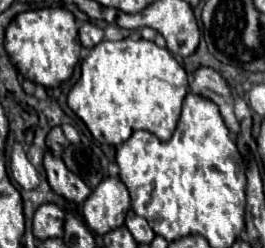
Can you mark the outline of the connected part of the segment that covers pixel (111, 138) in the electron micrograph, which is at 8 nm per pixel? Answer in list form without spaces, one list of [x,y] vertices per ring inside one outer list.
[[[124,38],[118,42],[102,40],[82,60],[82,74],[68,94],[68,106],[88,126],[90,134],[102,144],[118,146],[126,142],[136,130],[148,130],[160,142],[168,142],[176,130],[186,94],[188,94],[188,74],[166,48],[160,48],[144,38],[140,40]]]

